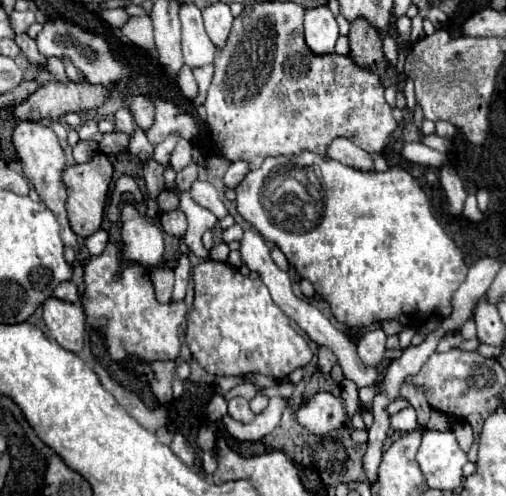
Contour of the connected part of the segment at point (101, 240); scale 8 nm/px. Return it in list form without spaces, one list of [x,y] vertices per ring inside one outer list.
[[[104,229],[96,231],[94,235],[90,235],[90,237],[86,239],[86,247],[88,247],[90,255],[94,255],[94,257],[104,253],[104,249],[106,249],[106,243],[108,243],[108,231],[104,231]]]

